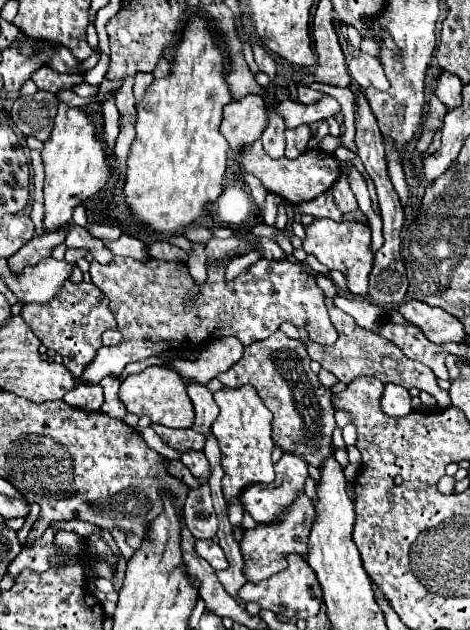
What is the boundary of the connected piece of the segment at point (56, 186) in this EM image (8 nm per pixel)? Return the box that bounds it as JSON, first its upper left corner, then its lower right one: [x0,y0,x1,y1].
[42,104,110,232]

